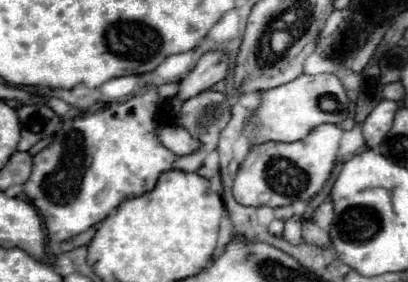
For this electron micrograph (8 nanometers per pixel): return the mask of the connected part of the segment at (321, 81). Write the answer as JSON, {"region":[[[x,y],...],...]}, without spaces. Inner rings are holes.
{"region":[[[302,74],[284,86],[268,90],[256,110],[256,118],[260,124],[252,128],[252,144],[268,140],[298,142],[320,124],[342,124],[350,118],[350,100],[342,82],[334,74]]]}

